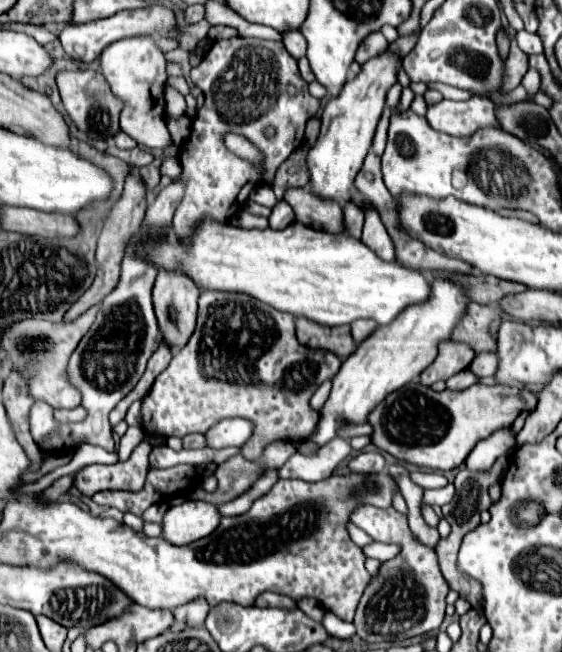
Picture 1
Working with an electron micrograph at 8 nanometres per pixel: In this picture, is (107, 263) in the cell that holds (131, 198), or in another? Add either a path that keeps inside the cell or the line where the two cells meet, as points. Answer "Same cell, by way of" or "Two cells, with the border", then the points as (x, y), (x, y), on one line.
Same cell, by way of (123, 231)

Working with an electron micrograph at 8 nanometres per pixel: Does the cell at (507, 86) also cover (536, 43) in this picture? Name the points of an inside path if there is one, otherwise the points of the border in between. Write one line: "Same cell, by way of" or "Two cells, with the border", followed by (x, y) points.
Two cells, with the border (515, 38), (518, 42), (518, 46), (522, 49), (522, 52), (525, 52), (527, 55), (529, 55)

